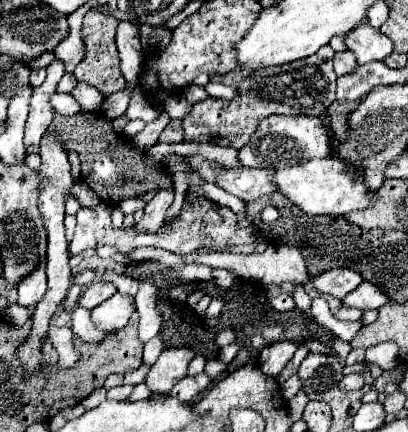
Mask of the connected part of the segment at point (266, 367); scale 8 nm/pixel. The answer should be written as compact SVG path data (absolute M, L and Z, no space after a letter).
M278 341L278 343L262 349L258 365L260 365L262 373L266 373L268 377L276 377L286 367L286 363L294 357L294 353L296 353L296 343Z

